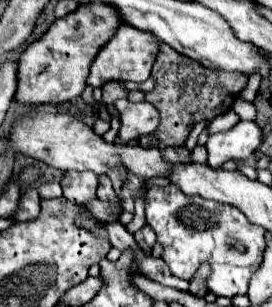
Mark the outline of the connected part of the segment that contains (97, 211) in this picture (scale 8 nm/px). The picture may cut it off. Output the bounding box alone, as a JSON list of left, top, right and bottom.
[84,200,122,222]

